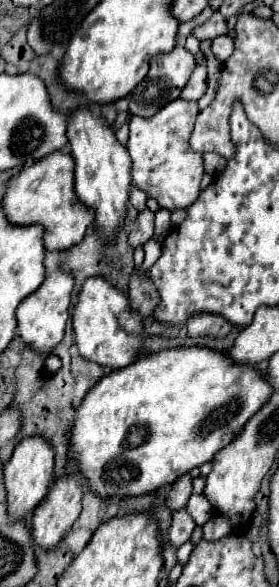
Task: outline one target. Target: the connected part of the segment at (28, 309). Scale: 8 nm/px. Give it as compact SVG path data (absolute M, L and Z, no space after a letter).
M57 268L55 272L47 274L47 278L43 280L43 284L29 294L29 298L25 298L25 302L19 304L17 308L17 328L19 328L19 336L23 338L25 344L33 346L39 352L49 352L53 350L65 332L65 324L69 320L69 306L71 306L71 292L73 292L75 280L71 274L67 274L67 270Z

